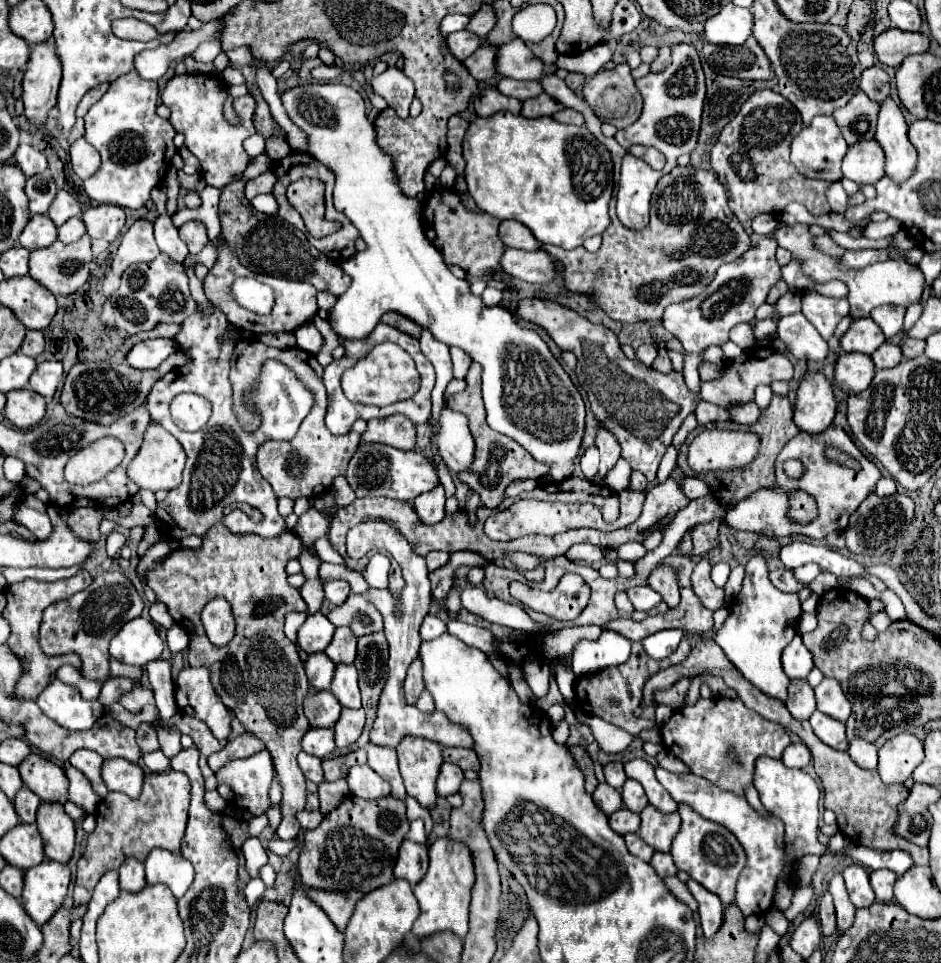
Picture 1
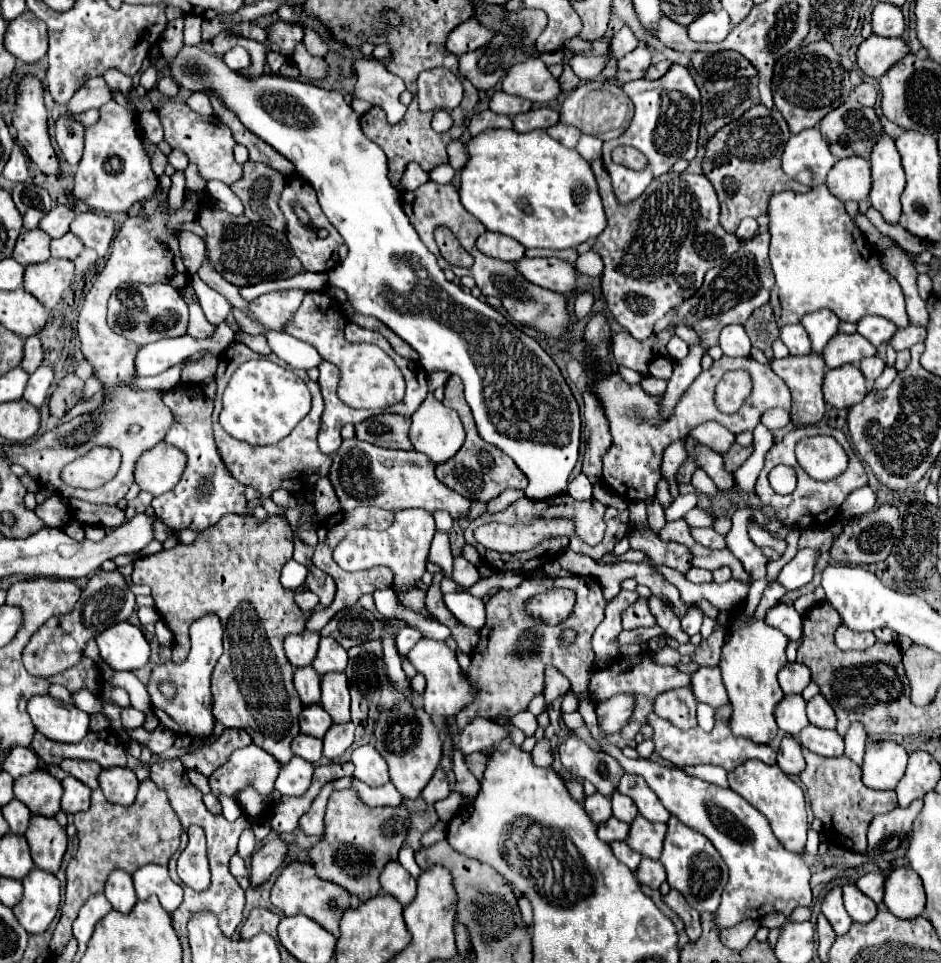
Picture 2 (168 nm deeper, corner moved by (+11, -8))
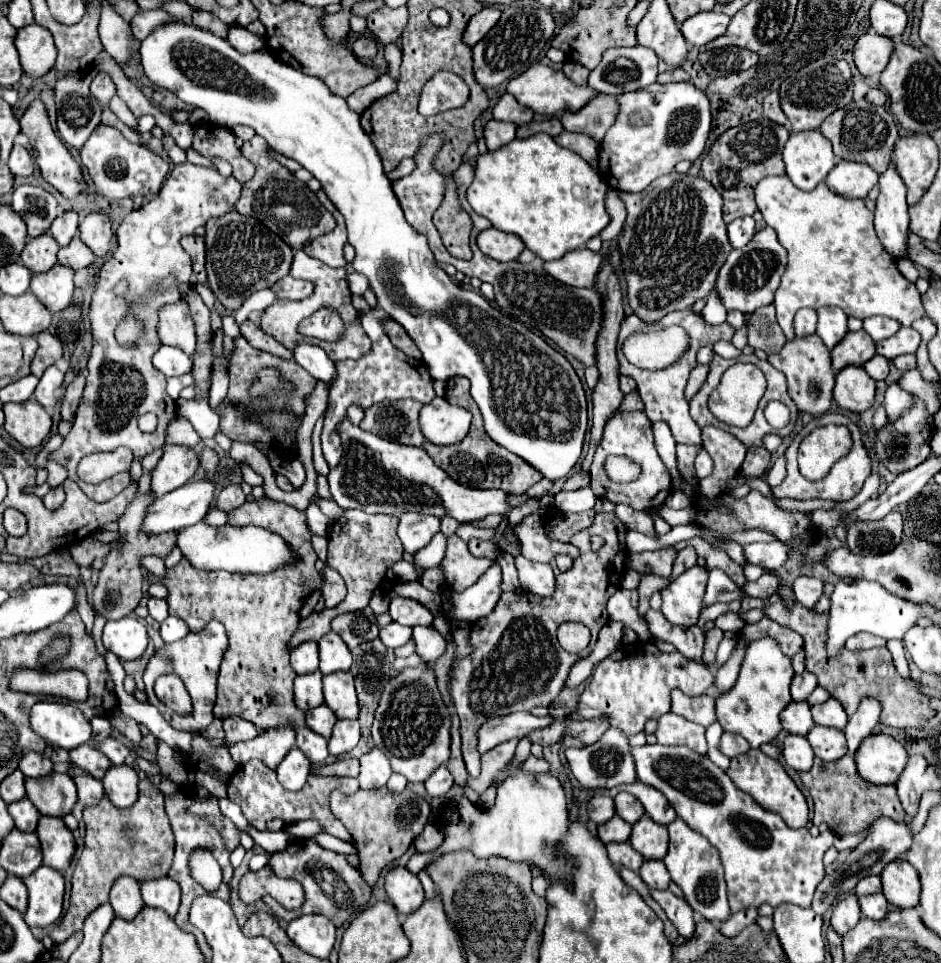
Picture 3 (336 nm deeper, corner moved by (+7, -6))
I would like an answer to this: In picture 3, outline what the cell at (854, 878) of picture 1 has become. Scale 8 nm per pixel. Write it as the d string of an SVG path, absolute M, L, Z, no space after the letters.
M873 894L873 896L861 896L859 898L859 906L861 906L861 914L863 918L869 918L869 920L883 920L887 910L889 910L889 904L885 900L883 894Z

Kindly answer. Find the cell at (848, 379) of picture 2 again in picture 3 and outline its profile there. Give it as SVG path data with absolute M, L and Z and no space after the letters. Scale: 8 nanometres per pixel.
M845 366L835 378L833 398L845 410L863 412L873 406L875 382L869 378L863 366Z

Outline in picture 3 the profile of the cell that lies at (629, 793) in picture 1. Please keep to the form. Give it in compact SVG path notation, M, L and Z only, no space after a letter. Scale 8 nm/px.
M619 792L615 796L615 806L617 806L617 814L625 822L629 822L629 824L635 824L643 816L643 812L645 812L643 806L641 806L641 802L635 796L627 794L627 792Z

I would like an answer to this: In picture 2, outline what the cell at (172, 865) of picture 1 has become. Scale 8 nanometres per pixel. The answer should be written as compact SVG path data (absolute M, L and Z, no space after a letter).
M143 866L133 874L133 882L139 900L147 900L155 894L169 914L183 902L183 888L171 880L167 866Z

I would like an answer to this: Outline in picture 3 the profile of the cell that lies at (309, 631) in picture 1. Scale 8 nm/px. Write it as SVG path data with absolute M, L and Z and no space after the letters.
M305 642L291 650L291 666L297 674L309 674L319 668L317 642Z

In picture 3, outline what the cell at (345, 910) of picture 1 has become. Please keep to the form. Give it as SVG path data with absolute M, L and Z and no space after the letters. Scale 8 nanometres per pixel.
M303 838L291 840L287 850L271 856L269 866L277 876L295 878L305 888L305 902L297 910L287 910L269 896L263 898L263 902L273 910L273 914L283 918L285 922L291 922L303 914L321 914L321 916L327 916L339 928L345 922L349 922L359 910L363 910L371 896L371 888L363 882L357 868L353 864L349 864L343 854L325 850L313 840L303 840Z

